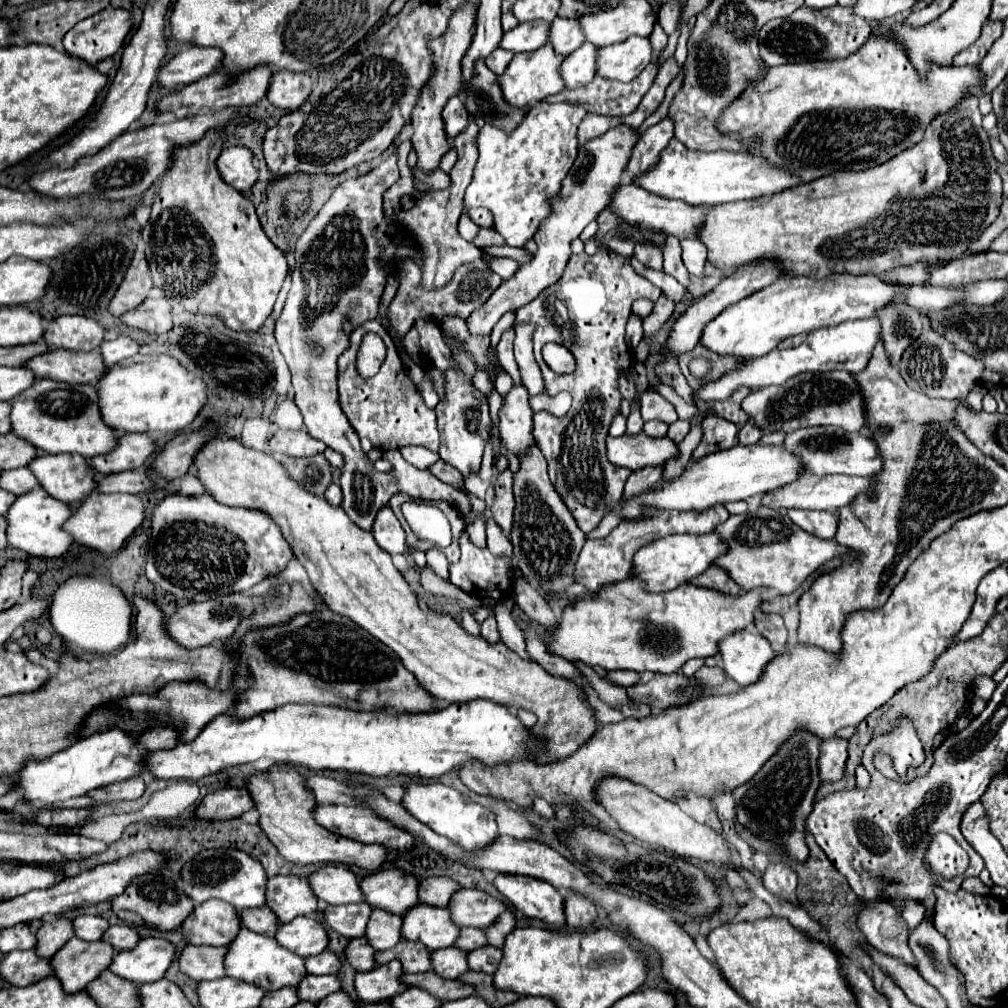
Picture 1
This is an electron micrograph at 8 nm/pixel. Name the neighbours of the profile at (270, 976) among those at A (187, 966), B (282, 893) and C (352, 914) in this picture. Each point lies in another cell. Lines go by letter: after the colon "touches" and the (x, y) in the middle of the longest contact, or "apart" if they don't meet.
A: touches (222, 960)
B: apart
C: apart

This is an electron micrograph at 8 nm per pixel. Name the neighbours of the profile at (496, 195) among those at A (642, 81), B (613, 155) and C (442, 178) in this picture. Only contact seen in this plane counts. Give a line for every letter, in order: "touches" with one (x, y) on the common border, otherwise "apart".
A: touches (567, 101)
B: touches (557, 194)
C: apart

